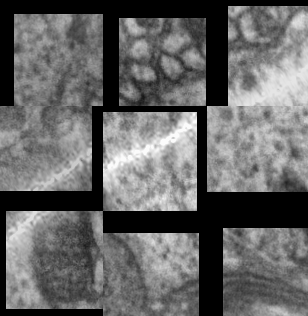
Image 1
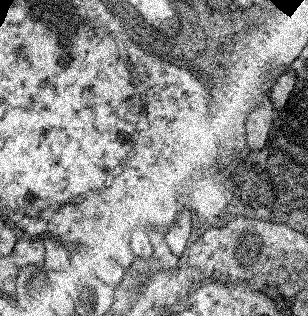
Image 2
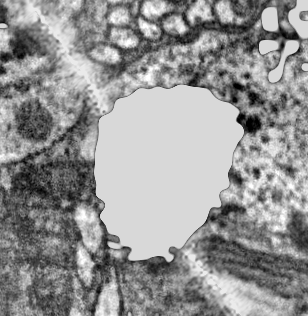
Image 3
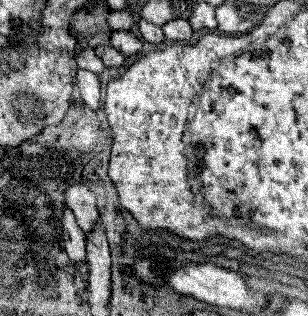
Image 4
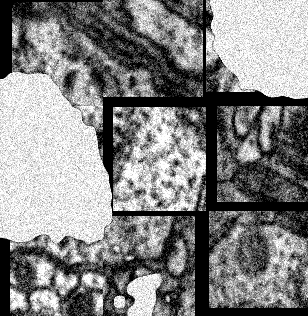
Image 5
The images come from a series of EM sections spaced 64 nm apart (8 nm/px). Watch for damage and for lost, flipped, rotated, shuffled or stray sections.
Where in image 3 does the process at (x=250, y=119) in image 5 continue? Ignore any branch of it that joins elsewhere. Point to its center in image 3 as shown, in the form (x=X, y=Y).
(x=108, y=309)

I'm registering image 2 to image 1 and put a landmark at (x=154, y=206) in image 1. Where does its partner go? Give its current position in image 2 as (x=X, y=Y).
(x=171, y=127)

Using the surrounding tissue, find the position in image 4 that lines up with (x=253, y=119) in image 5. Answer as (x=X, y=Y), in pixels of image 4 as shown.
(x=84, y=219)

